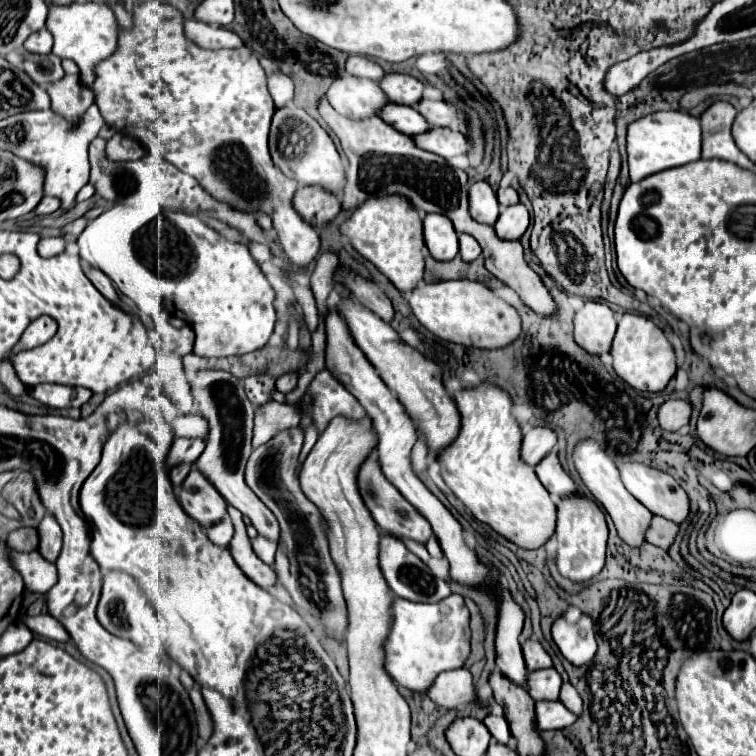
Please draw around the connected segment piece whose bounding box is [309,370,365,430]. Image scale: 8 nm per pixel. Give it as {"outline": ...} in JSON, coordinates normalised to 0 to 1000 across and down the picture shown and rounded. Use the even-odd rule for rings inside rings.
{"outline":[[[433,489],[417,497],[417,503],[409,511],[409,519],[417,524],[411,548],[422,569],[427,569],[435,561],[435,556],[446,548],[464,550],[464,553],[483,550],[483,540]]]}

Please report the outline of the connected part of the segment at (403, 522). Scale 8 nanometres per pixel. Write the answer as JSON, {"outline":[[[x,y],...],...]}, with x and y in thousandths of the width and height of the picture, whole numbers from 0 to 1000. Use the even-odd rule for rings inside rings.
{"outline":[[[488,603],[485,611],[478,616],[475,622],[475,651],[480,656],[480,664],[485,667],[485,672],[491,675],[496,690],[501,693],[501,698],[507,704],[512,704],[515,709],[522,709],[522,712],[541,712],[541,714],[549,714],[554,720],[565,720],[565,714],[570,712],[570,696],[565,693],[565,688],[560,683],[554,683],[554,677],[530,656],[530,651],[507,630],[504,619],[501,619],[501,611],[499,611],[499,603]]]}

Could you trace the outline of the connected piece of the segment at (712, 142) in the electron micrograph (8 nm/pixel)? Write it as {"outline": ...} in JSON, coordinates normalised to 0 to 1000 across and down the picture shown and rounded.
{"outline":[[[951,135],[951,140],[938,140],[927,151],[927,206],[930,209],[954,209],[964,212],[980,222],[999,225],[999,217],[972,193],[967,183],[967,164],[975,153],[975,146],[964,135]]]}

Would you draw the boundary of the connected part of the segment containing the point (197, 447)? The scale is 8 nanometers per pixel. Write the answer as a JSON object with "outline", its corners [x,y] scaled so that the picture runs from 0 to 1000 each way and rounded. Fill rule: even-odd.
{"outline":[[[234,579],[226,590],[226,598],[221,606],[221,619],[237,616],[245,611],[255,614],[266,603],[269,593],[271,593],[271,585],[263,579]]]}

